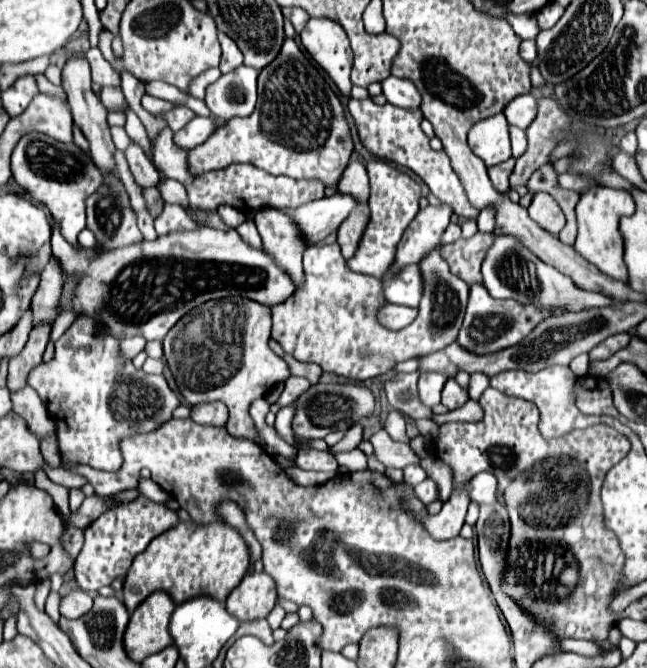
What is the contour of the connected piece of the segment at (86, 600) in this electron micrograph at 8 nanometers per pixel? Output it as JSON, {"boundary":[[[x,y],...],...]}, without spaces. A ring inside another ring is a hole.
{"boundary":[[[77,589],[77,591],[71,591],[69,595],[65,595],[61,599],[61,605],[59,605],[59,613],[67,619],[79,619],[81,615],[85,615],[93,605],[93,599],[89,593]]]}

